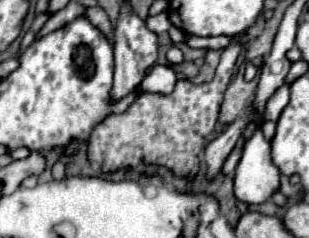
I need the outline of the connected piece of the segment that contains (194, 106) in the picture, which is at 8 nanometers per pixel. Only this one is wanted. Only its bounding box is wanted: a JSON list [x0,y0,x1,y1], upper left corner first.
[88,41,240,177]

